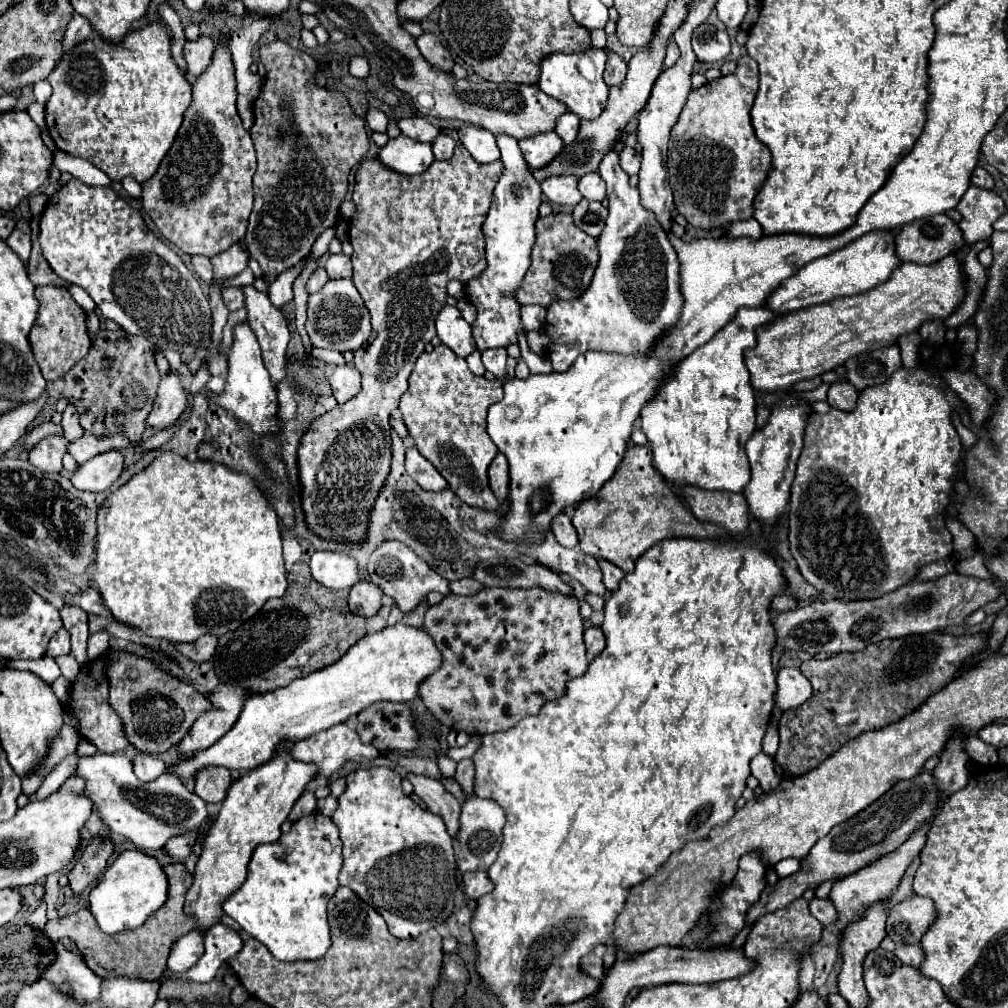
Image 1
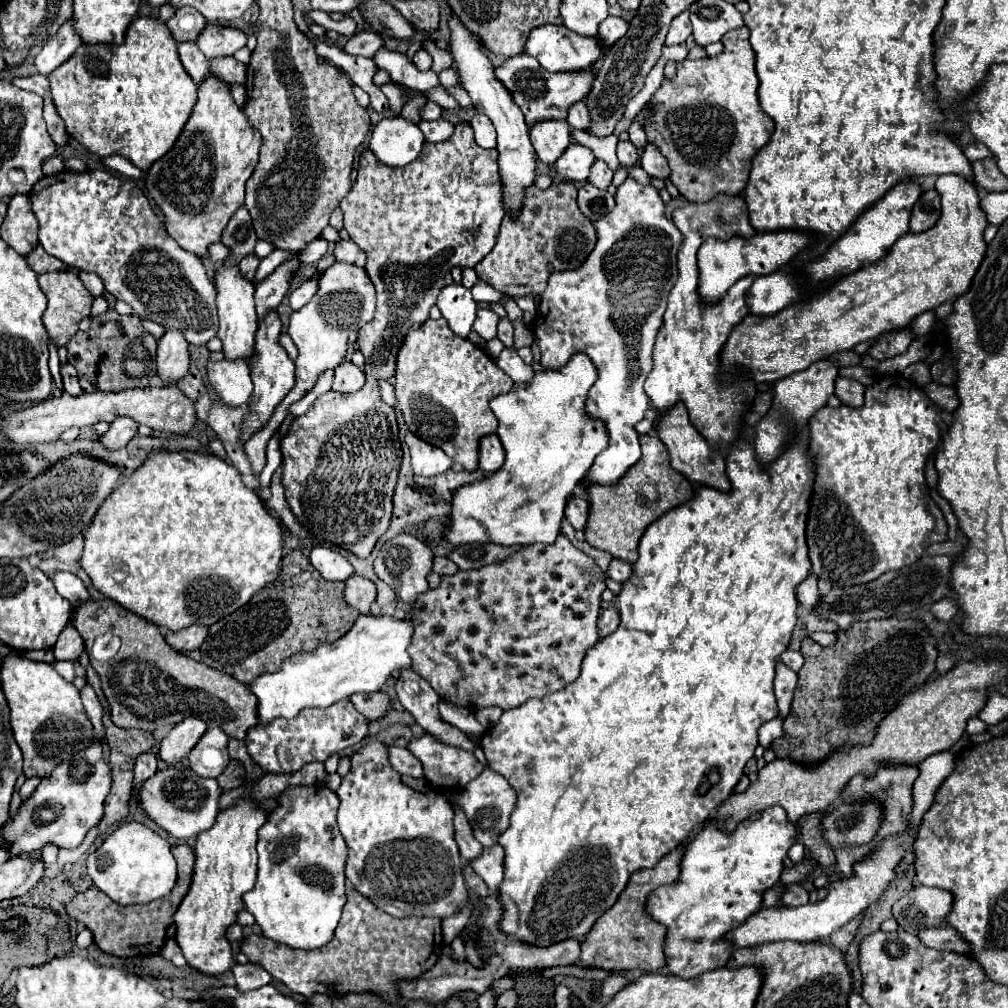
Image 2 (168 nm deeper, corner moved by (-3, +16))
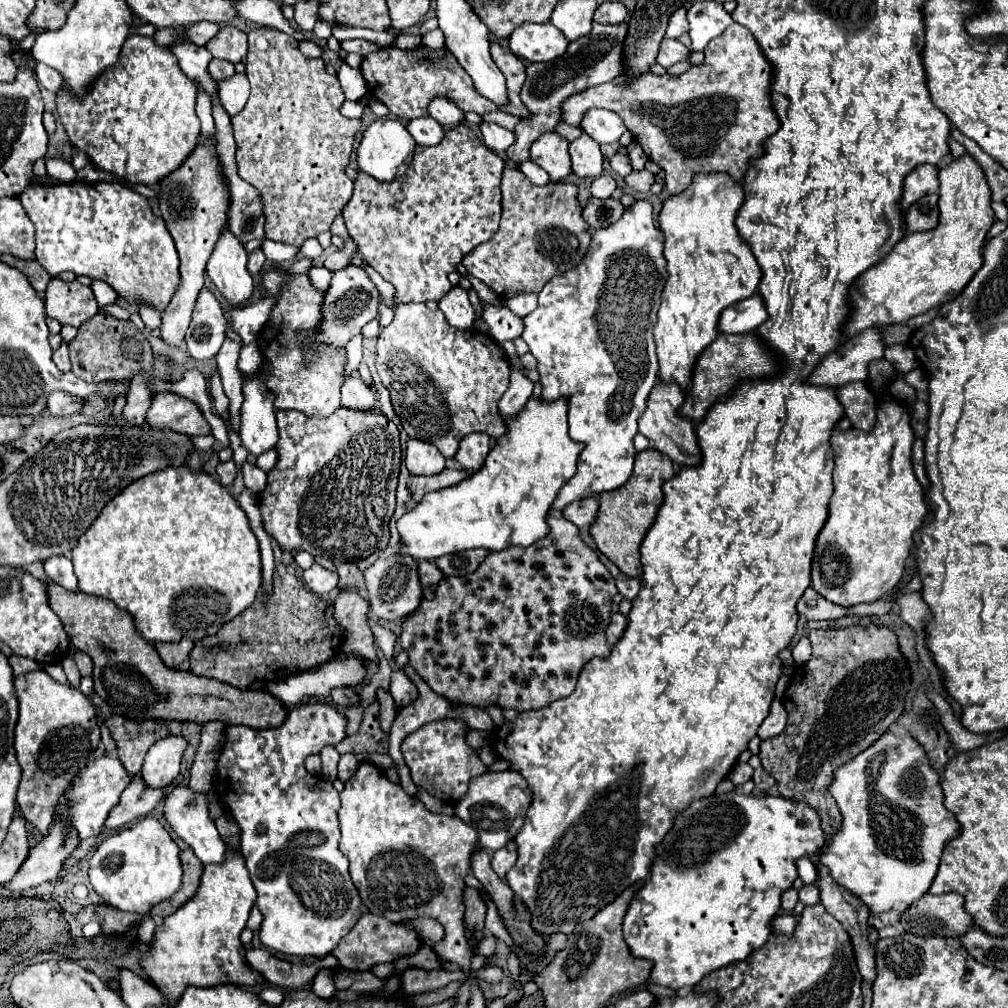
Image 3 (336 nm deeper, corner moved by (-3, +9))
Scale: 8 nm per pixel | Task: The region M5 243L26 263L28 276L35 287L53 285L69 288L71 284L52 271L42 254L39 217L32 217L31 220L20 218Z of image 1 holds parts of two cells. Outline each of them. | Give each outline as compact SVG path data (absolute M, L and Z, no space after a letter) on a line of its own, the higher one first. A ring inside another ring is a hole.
M39 217L31 218L31 243L32 249L27 265L28 276L35 287L38 286L61 286L69 288L71 284L56 275L56 272L52 271L48 261L42 254L42 249L39 242Z
M20 218L5 240L10 249L25 263L28 262L32 249L31 234L31 220Z

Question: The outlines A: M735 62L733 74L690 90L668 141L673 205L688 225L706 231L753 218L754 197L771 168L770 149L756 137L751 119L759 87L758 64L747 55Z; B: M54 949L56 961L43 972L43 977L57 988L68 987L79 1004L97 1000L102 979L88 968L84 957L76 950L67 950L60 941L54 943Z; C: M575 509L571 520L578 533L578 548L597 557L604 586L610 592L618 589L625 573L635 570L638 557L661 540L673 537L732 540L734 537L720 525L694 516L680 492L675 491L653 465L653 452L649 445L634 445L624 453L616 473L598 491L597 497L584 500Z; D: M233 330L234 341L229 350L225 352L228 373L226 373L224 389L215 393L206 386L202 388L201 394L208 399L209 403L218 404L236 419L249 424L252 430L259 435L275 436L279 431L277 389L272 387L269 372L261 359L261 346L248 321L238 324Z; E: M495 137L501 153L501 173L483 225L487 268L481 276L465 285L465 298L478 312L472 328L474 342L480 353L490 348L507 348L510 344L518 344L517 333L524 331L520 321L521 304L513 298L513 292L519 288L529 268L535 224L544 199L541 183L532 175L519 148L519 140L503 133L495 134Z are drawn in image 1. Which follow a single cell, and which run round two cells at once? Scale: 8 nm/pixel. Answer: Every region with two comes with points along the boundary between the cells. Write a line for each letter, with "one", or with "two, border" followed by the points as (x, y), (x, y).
A: one
B: one
C: two, border (597, 559), (602, 557), (617, 565), (624, 573)
D: one
E: one

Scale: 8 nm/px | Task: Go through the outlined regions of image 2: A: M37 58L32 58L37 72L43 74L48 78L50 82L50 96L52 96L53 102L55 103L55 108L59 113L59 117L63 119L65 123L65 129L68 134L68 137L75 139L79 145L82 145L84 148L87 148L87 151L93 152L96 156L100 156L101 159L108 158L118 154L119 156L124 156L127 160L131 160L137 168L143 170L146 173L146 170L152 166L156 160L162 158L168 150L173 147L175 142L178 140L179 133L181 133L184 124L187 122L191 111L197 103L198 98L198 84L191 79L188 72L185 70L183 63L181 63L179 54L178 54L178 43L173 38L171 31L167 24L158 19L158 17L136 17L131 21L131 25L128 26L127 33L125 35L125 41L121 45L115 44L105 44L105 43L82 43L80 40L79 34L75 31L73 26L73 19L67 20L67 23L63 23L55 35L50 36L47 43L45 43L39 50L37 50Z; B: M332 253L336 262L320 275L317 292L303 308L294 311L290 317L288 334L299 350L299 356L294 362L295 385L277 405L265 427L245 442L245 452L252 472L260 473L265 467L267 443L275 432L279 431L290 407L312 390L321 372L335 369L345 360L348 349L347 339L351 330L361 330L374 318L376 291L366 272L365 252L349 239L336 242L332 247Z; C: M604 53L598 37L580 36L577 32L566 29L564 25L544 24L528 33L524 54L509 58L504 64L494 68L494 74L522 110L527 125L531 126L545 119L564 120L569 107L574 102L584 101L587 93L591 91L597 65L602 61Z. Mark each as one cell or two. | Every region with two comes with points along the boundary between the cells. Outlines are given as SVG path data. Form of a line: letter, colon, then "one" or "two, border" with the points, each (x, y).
A: two, border (82, 43), (65, 61), (60, 63), (46, 76)
B: two, border (336, 261), (346, 261), (364, 267)
C: two, border (524, 53), (532, 56), (543, 68), (551, 72), (579, 71), (591, 66), (596, 67)

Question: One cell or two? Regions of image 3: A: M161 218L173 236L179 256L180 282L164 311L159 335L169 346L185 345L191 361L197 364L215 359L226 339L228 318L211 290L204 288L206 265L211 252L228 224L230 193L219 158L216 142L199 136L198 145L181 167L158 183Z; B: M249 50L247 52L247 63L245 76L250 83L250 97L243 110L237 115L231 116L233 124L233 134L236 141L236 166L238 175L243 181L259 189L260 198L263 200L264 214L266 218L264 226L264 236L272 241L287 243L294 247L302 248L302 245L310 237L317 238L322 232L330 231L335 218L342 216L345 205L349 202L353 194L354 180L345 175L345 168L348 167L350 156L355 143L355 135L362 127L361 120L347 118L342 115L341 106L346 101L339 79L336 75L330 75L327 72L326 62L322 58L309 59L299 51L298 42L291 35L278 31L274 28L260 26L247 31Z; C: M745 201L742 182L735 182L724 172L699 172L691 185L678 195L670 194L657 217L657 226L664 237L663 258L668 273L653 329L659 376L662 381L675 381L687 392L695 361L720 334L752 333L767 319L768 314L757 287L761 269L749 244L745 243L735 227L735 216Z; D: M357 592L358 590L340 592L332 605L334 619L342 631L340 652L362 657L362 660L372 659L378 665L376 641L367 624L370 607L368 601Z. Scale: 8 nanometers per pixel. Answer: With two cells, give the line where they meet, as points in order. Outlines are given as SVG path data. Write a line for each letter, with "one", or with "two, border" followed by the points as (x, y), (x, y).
A: two, border (204, 288), (195, 299), (190, 321), (185, 331), (184, 344)
B: one
C: two, border (756, 292), (727, 306), (718, 315), (717, 329), (720, 333)
D: one

